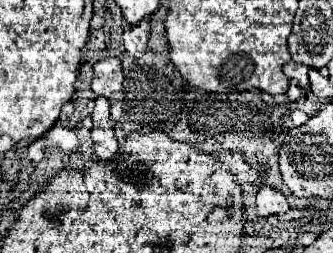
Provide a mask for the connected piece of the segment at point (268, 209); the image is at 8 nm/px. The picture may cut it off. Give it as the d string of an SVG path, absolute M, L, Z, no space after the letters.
M262 187L256 195L256 207L258 207L258 215L260 217L268 217L268 215L282 215L286 213L290 207L288 207L288 201L286 197L272 189L272 187Z

